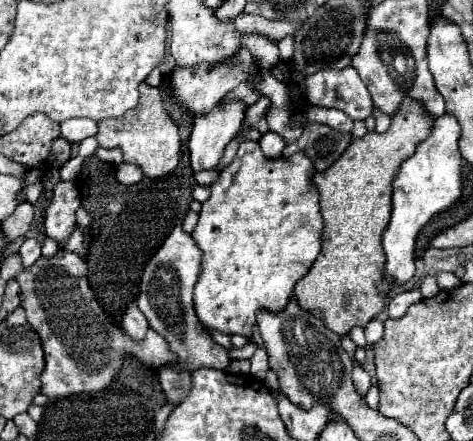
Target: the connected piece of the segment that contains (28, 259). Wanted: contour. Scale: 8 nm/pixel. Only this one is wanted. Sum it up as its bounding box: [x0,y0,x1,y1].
[19,237,41,267]

